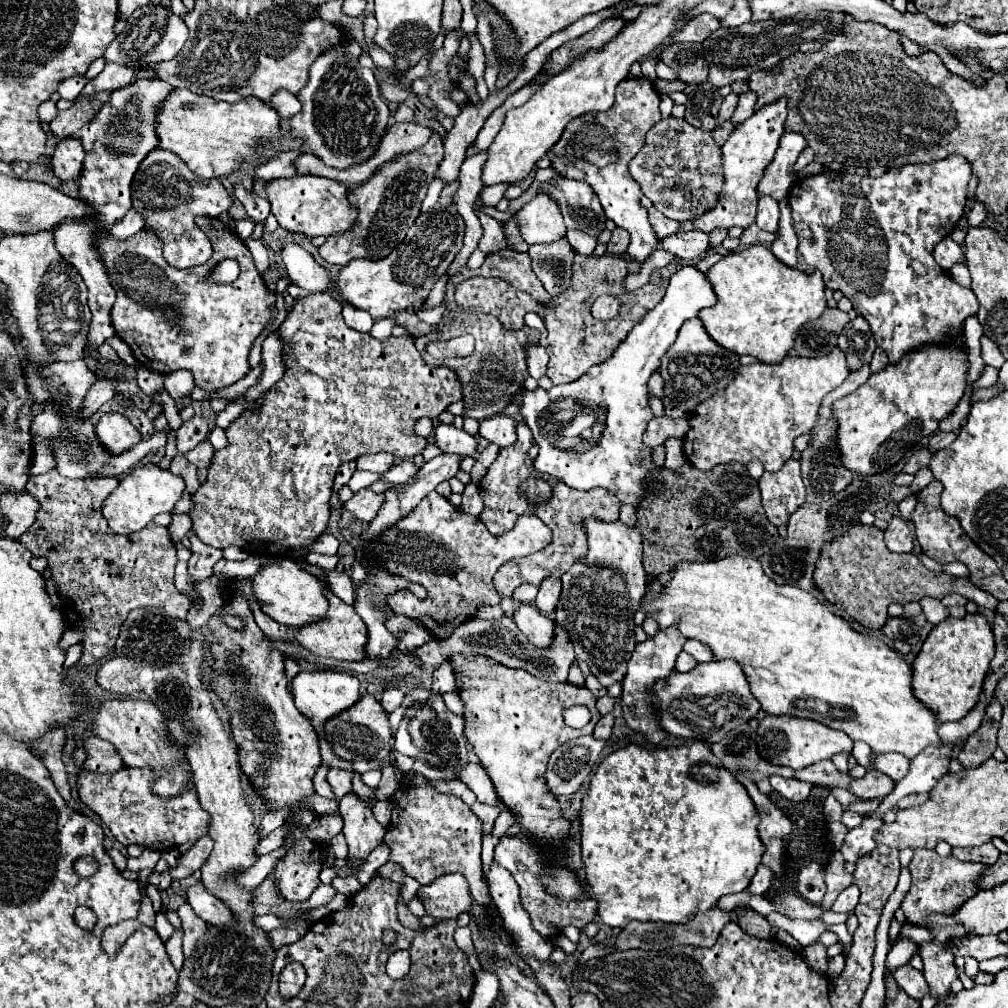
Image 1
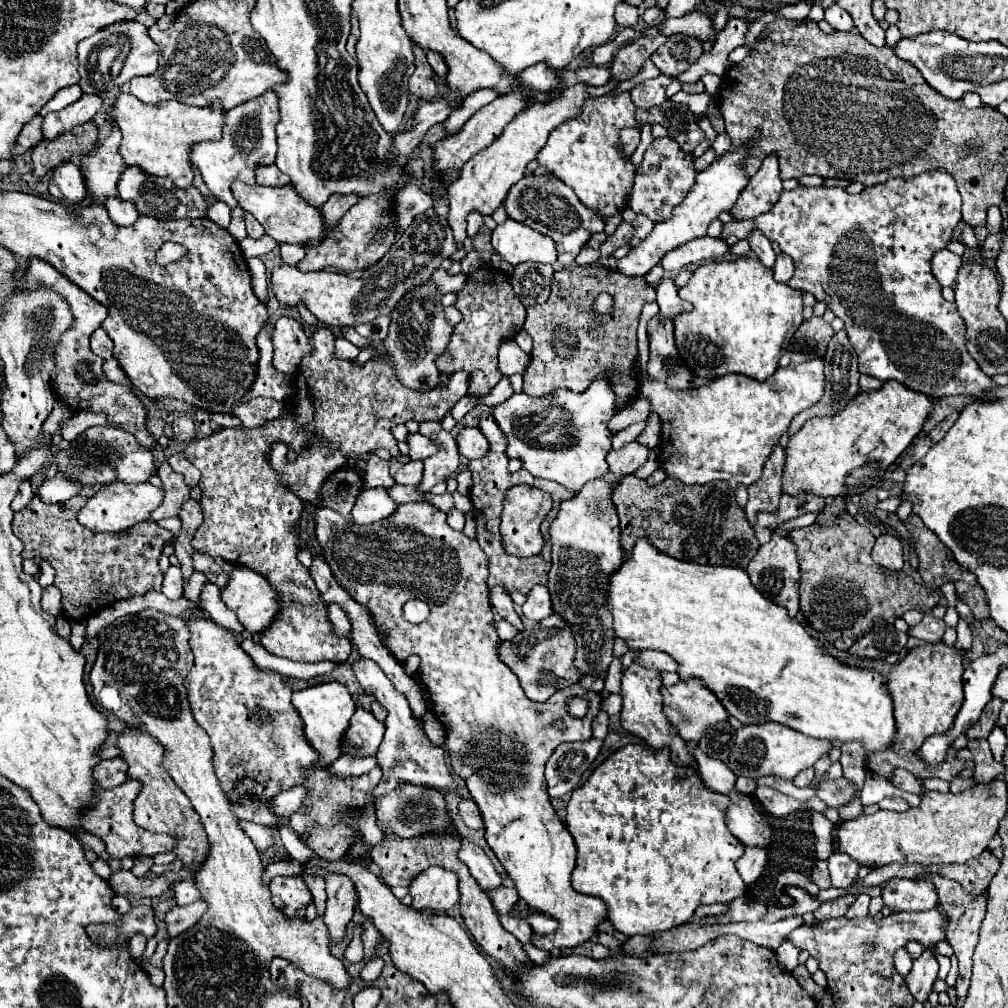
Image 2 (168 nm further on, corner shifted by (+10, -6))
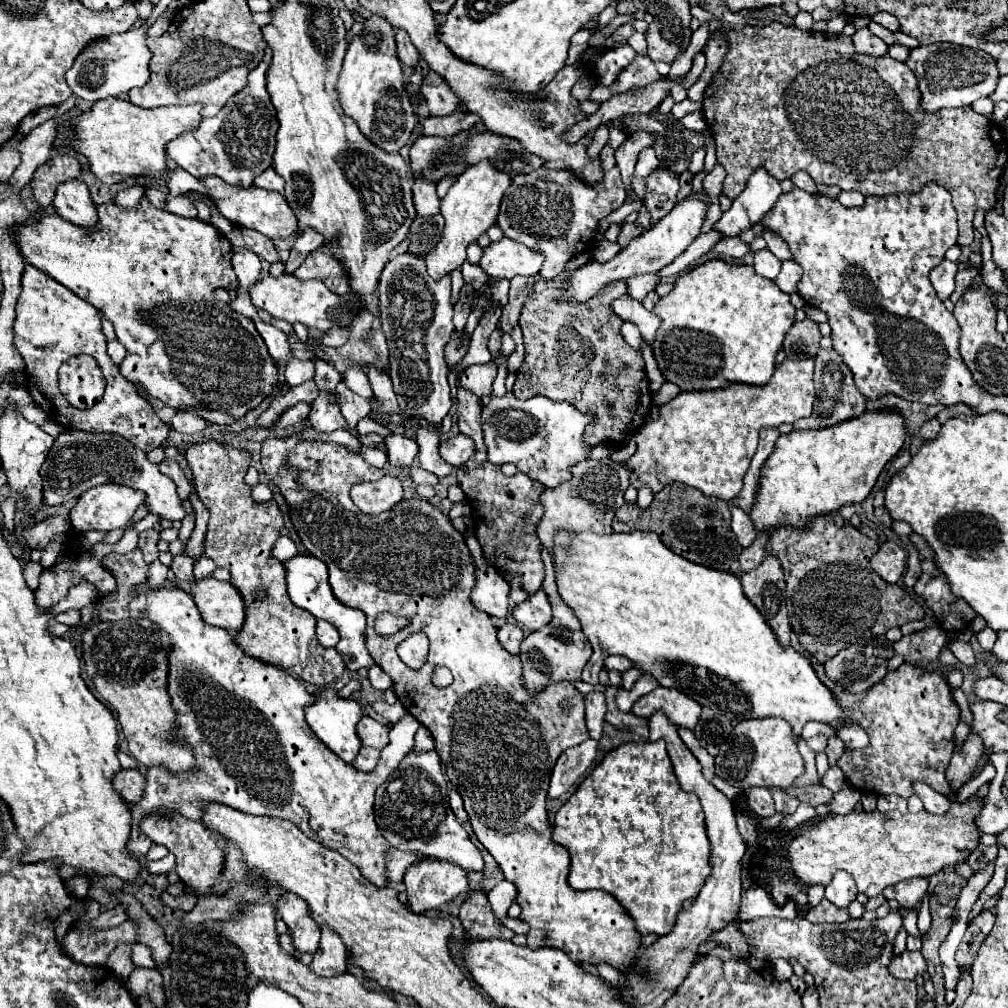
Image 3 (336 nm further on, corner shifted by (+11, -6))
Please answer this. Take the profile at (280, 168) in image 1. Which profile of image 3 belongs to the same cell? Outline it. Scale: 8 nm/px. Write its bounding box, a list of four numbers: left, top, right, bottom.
[253,167,283,193]

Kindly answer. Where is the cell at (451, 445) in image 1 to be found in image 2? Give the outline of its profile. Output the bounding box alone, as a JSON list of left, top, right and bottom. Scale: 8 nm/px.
[408,433,438,461]

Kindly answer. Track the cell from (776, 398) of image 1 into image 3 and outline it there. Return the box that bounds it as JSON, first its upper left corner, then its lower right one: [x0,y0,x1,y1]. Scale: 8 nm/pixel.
[625,359,815,499]

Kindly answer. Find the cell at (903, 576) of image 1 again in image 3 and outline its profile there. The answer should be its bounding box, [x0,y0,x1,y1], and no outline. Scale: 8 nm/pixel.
[765,515,923,663]

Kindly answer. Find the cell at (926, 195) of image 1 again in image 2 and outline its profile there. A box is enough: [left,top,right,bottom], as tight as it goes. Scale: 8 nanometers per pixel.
[722,169,996,399]

